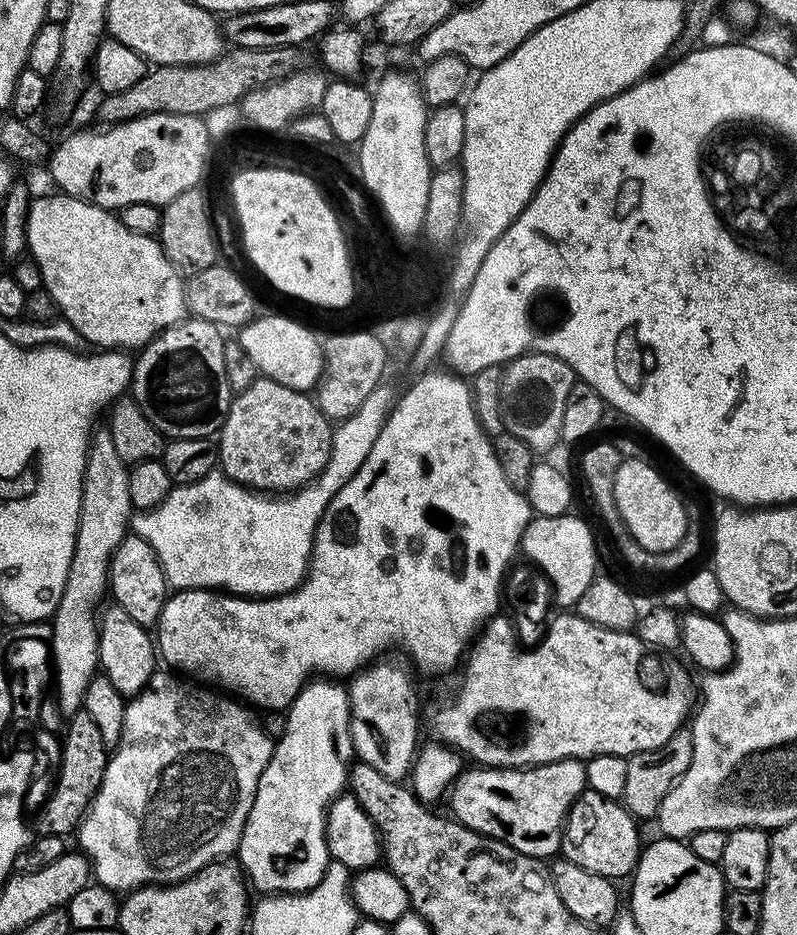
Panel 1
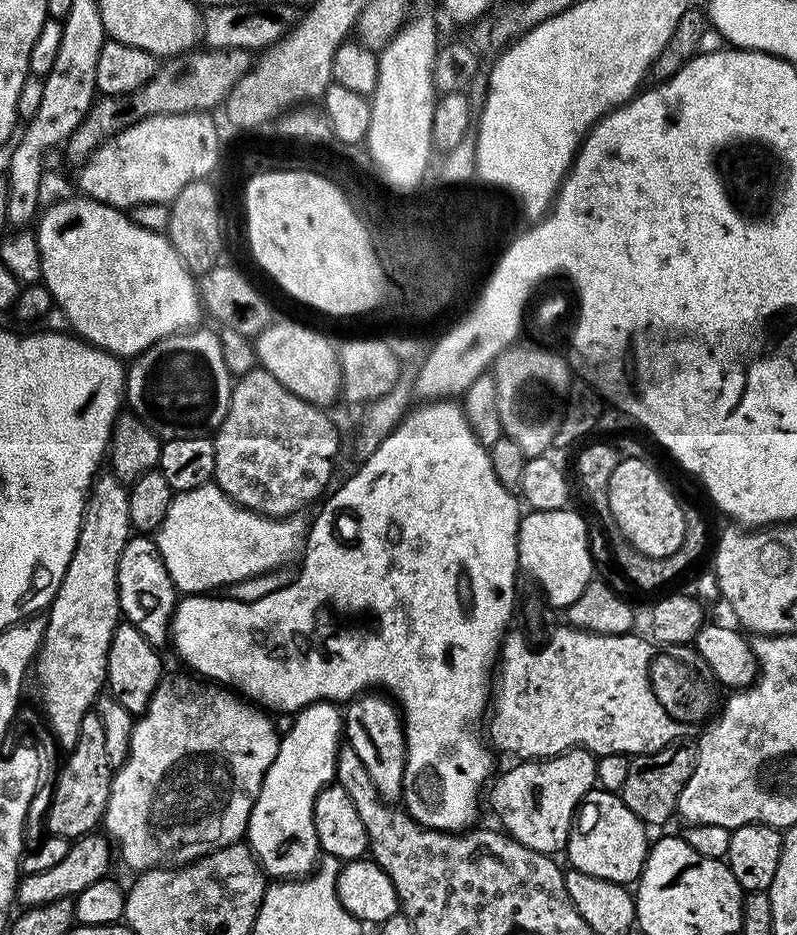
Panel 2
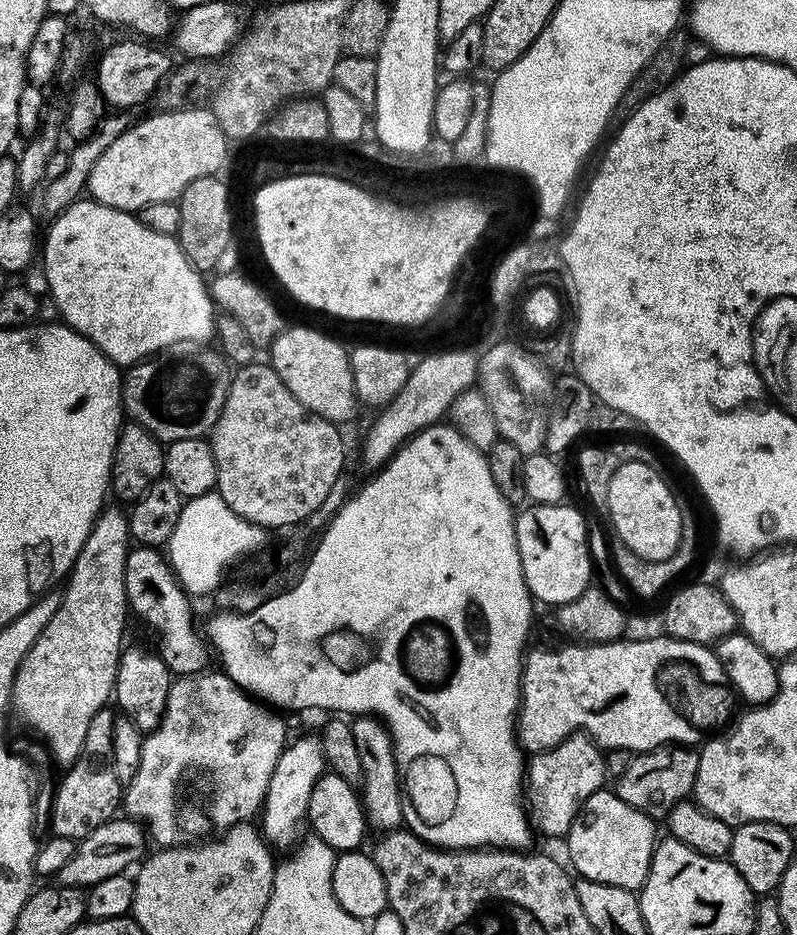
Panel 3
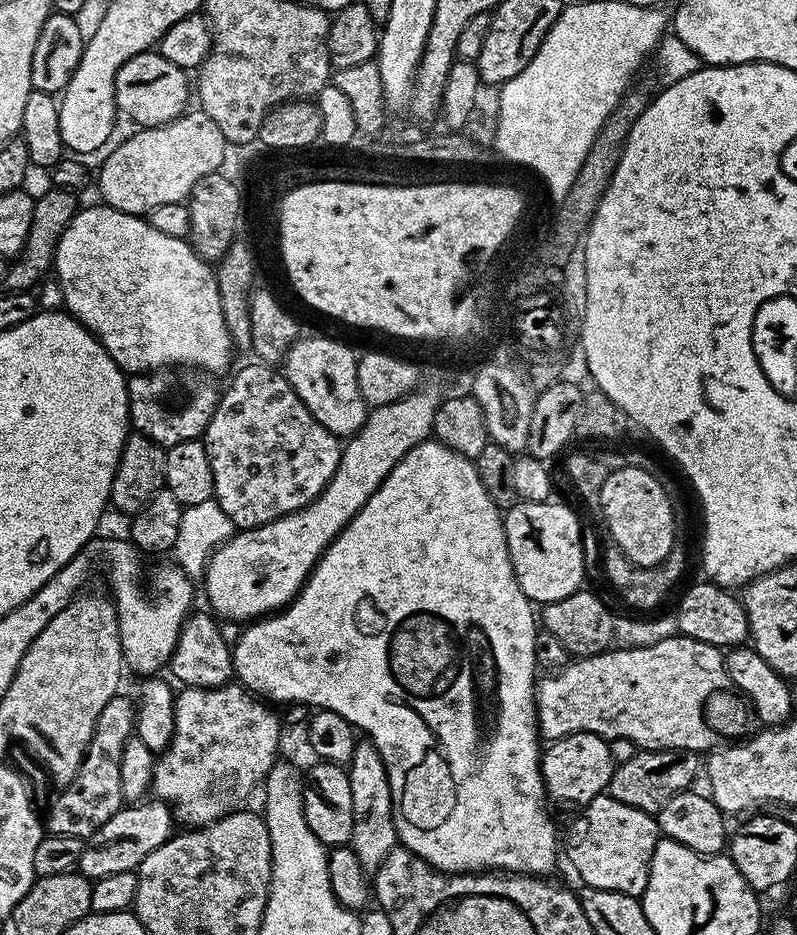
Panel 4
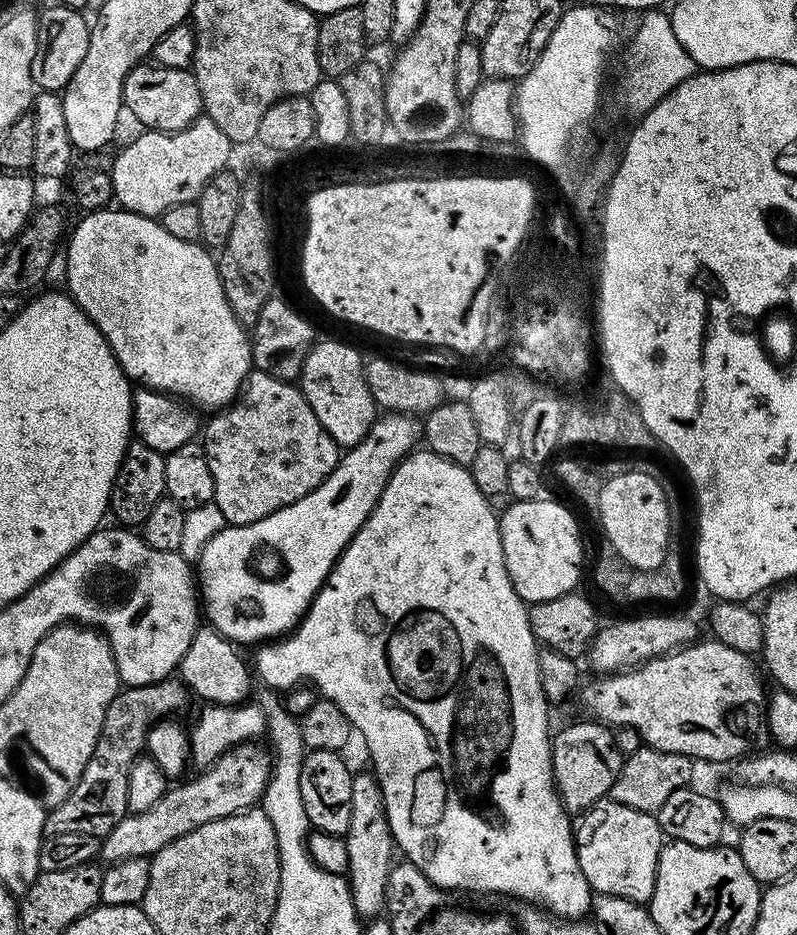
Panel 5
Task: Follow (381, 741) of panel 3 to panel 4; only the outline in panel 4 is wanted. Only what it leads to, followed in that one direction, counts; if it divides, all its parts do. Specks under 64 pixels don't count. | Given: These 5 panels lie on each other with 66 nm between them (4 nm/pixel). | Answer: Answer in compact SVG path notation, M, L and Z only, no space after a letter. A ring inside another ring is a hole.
M370 742L357 743L346 771L350 778L350 794L354 794L354 826L350 847L363 866L379 865L391 848L397 847L396 821L392 819L392 791L388 771Z

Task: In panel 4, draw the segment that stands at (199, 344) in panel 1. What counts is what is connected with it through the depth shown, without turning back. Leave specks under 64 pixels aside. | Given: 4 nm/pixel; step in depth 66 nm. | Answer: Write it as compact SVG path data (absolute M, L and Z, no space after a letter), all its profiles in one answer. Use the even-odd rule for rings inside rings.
M153 370L129 375L128 418L131 427L165 450L178 446L178 442L201 439L206 426L210 426L221 393L221 389L215 388L207 378L207 375L192 370Z

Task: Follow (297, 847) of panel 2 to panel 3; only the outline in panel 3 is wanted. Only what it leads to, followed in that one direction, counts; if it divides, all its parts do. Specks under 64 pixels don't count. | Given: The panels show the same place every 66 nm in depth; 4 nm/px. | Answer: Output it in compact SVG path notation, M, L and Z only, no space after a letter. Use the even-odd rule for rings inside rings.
M304 736L293 744L291 741L285 747L283 754L278 758L278 766L270 778L268 793L265 794L262 805L262 817L264 816L262 835L269 845L288 843L291 845L297 839L296 831L299 830L300 824L302 828L308 815L310 790L314 788L314 782L325 768L322 744L317 737L315 740L312 736Z

